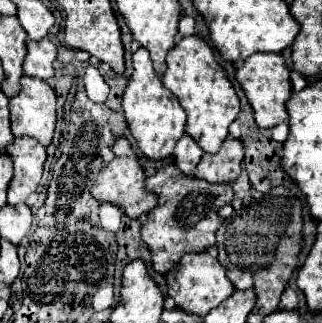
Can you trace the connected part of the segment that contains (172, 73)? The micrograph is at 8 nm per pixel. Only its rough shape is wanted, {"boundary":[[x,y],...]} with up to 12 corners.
{"boundary":[[199,35],[167,55],[185,131],[217,153],[239,97]]}

